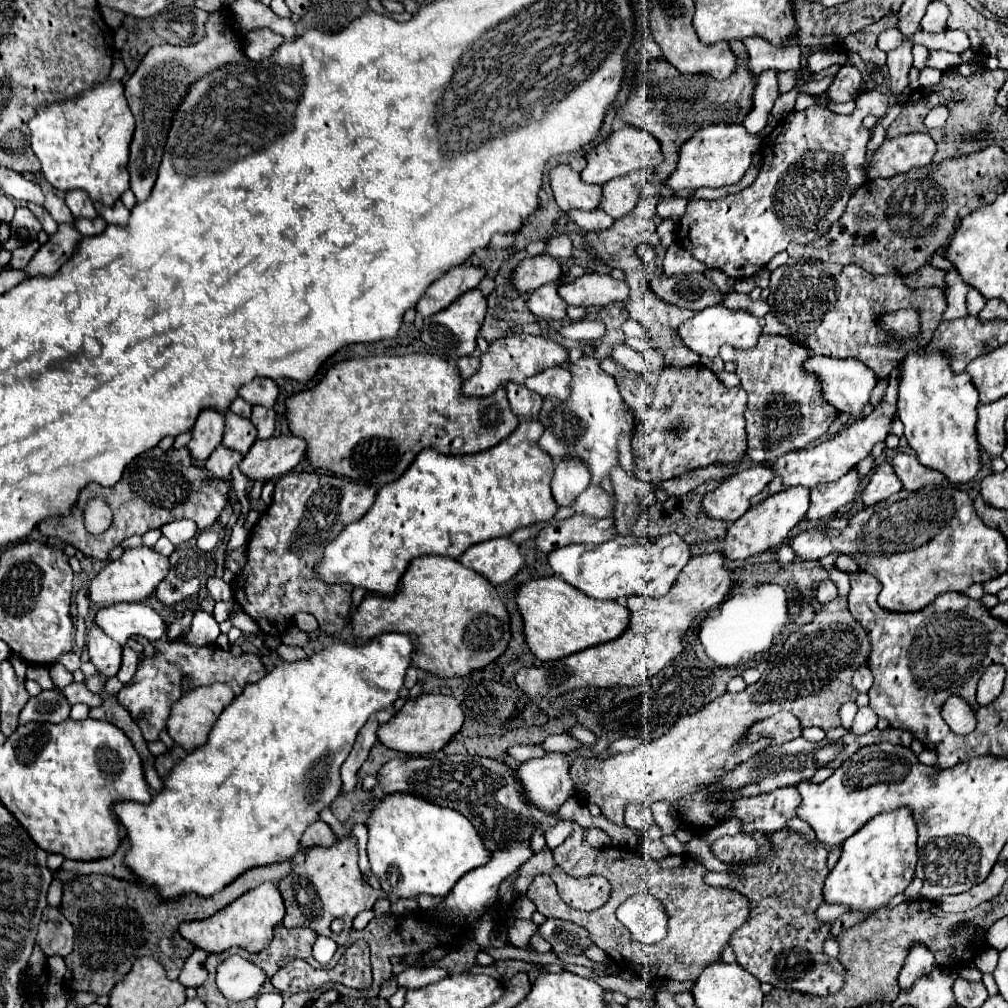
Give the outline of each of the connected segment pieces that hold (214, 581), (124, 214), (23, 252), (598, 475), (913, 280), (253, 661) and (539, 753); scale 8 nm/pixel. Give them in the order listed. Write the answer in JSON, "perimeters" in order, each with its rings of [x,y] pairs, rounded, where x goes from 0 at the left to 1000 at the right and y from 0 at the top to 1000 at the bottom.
{"perimeters":[[[[210,571],[205,575],[204,582],[207,590],[213,595],[213,597],[232,595],[230,581],[228,586],[228,579],[223,578],[220,574],[214,571]]],[[[117,197],[111,205],[105,205],[101,215],[107,219],[107,221],[117,221],[117,223],[125,223],[127,221],[127,213],[129,209],[121,203],[121,199]]],[[[32,239],[32,241],[28,241],[26,245],[20,245],[18,249],[12,251],[12,259],[10,259],[10,263],[12,263],[14,267],[22,267],[22,265],[26,265],[26,263],[30,261],[30,257],[36,253],[38,245],[40,245],[38,239]]],[[[579,352],[571,360],[565,360],[565,370],[567,380],[563,396],[540,396],[534,416],[542,428],[534,439],[548,453],[571,451],[579,455],[585,461],[587,479],[595,481],[597,473],[605,471],[605,465],[613,459],[613,432],[627,424],[627,414],[619,408],[619,396],[609,374],[595,364],[593,356]]],[[[917,263],[913,265],[909,271],[903,271],[903,273],[897,273],[897,281],[903,285],[903,287],[911,287],[911,285],[937,285],[937,273],[938,269],[935,267],[927,267],[923,263]]],[[[163,628],[151,640],[155,644],[155,650],[143,652],[133,668],[133,674],[125,678],[115,689],[117,697],[129,707],[133,717],[141,723],[141,731],[145,735],[157,735],[157,727],[165,723],[171,697],[175,697],[187,684],[194,684],[218,676],[226,680],[234,689],[238,689],[244,680],[264,670],[262,658],[250,648],[240,648],[238,652],[232,652],[230,648],[218,644],[216,640],[194,642],[187,638],[183,632],[175,632],[171,636],[167,634],[167,628]]],[[[510,739],[504,743],[504,749],[510,751],[512,755],[520,757],[520,755],[530,753],[530,751],[540,751],[542,745],[536,739]]]]}

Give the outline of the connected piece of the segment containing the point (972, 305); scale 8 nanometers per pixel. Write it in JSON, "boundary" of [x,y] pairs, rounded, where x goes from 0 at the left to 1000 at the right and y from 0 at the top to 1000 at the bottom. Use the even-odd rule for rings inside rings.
{"boundary":[[[968,287],[960,289],[960,311],[962,313],[970,313],[970,309],[974,309],[976,301],[978,301],[978,297]]]}

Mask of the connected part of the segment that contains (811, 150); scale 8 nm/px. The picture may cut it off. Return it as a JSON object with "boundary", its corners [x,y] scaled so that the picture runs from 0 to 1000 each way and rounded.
{"boundary":[[[865,88],[865,90],[855,92],[855,94],[849,98],[849,108],[847,108],[847,112],[843,112],[843,114],[825,112],[821,106],[815,106],[815,104],[804,104],[804,106],[798,108],[798,110],[786,110],[786,112],[782,112],[780,118],[774,120],[772,126],[768,126],[768,130],[756,140],[754,150],[756,150],[756,158],[758,158],[758,160],[756,160],[756,168],[754,168],[752,176],[748,178],[748,182],[746,182],[744,186],[732,189],[732,191],[720,193],[720,195],[710,197],[710,199],[696,199],[696,197],[694,197],[694,199],[685,199],[683,205],[681,205],[681,211],[679,211],[677,217],[675,217],[675,227],[673,227],[671,239],[675,239],[675,243],[677,243],[681,249],[685,249],[688,257],[696,259],[702,267],[714,267],[714,269],[718,269],[718,271],[720,271],[722,275],[726,275],[726,277],[740,277],[740,275],[742,275],[742,265],[754,267],[754,265],[762,263],[762,259],[764,259],[768,253],[780,249],[782,241],[794,241],[794,243],[804,243],[804,241],[808,241],[813,233],[817,233],[817,231],[823,227],[825,221],[829,221],[829,219],[833,217],[833,213],[837,211],[837,207],[839,207],[839,203],[841,203],[841,197],[845,195],[845,191],[859,180],[857,164],[859,164],[859,142],[863,140],[863,128],[859,128],[859,126],[855,124],[855,118],[861,116],[861,114],[877,114],[879,108],[881,108],[881,96],[879,96],[875,90]]]}

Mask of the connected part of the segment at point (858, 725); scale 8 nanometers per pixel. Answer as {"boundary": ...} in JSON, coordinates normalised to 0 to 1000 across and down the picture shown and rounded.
{"boundary":[[[853,701],[849,711],[847,711],[847,717],[845,717],[845,727],[847,729],[857,729],[861,725],[865,725],[871,717],[871,711],[867,709],[867,705],[863,701]]]}

